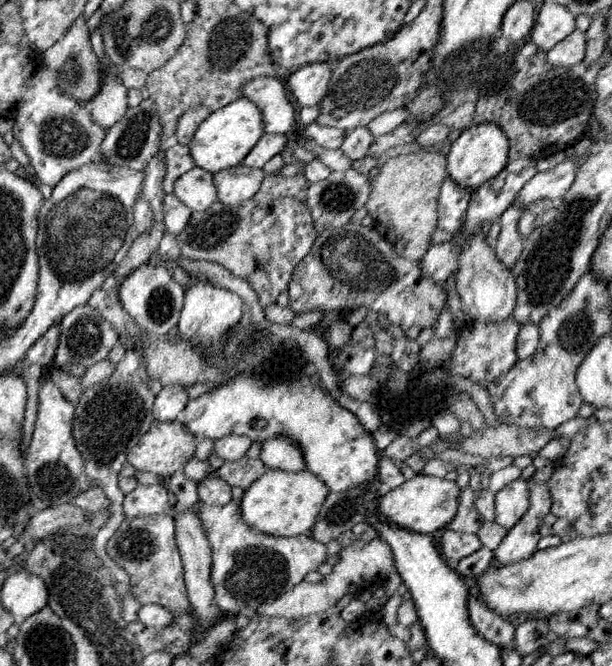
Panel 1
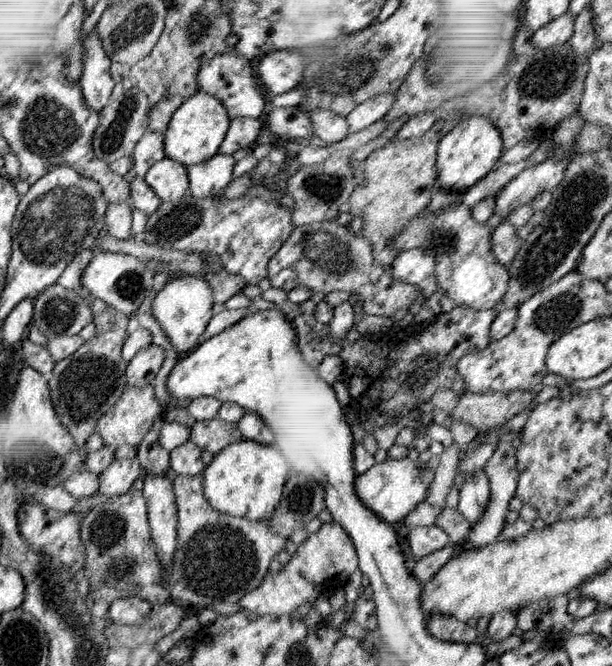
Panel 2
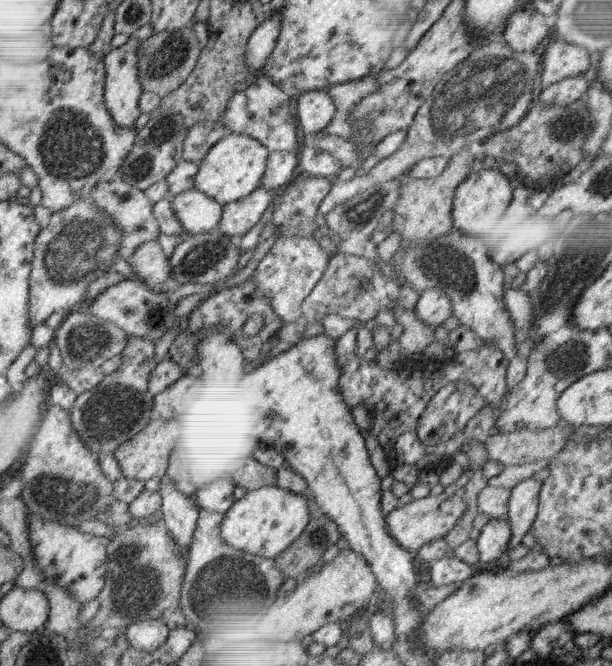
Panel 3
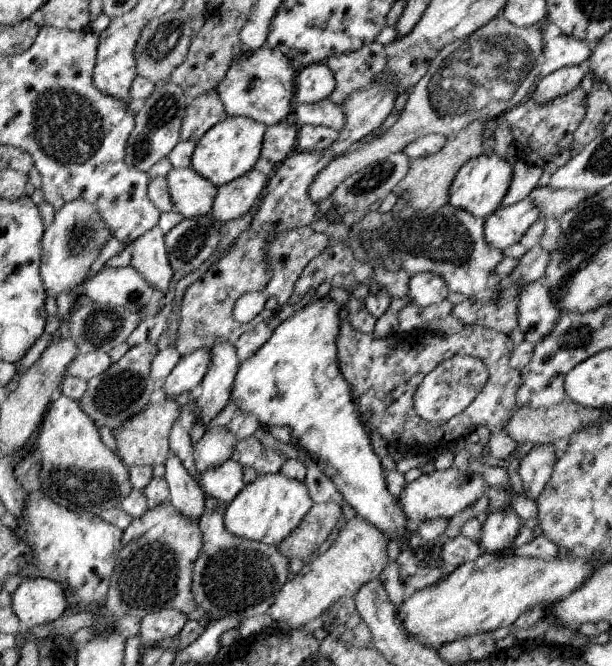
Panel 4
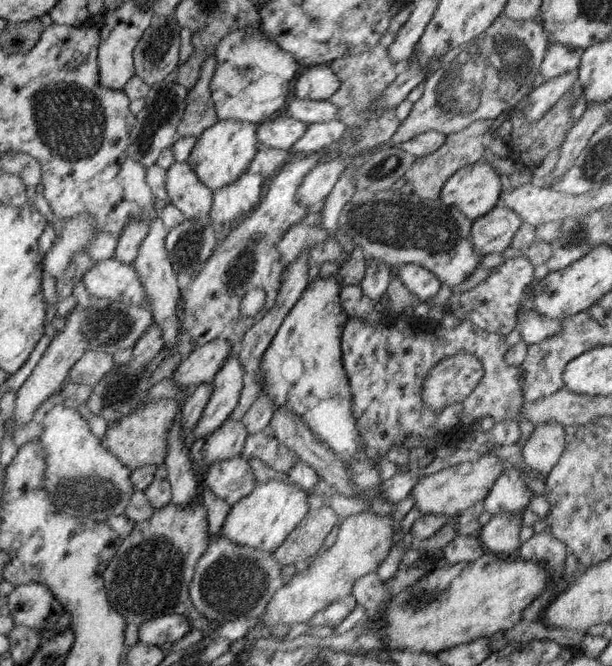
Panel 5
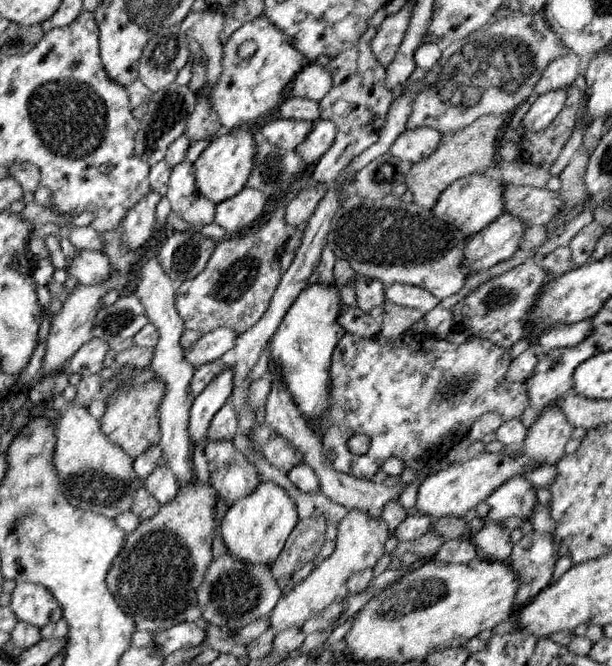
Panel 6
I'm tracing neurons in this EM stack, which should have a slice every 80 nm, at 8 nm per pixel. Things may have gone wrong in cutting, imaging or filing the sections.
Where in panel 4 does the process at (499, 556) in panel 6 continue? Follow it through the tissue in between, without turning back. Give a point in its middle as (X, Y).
(498, 531)

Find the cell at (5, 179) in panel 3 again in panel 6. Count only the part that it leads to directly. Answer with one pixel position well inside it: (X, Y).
(5, 196)

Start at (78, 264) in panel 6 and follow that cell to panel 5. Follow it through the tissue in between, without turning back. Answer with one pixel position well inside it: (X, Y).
(107, 280)

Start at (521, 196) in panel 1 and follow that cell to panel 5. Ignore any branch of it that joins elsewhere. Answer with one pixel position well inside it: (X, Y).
(492, 233)

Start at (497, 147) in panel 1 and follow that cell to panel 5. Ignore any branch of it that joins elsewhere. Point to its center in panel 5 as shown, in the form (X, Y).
(474, 189)

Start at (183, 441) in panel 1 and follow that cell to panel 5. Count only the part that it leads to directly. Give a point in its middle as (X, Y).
(137, 438)

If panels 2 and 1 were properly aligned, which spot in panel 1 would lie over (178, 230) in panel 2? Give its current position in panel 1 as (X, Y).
(205, 240)

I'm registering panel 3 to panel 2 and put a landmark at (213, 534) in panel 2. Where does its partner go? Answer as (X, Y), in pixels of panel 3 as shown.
(227, 565)

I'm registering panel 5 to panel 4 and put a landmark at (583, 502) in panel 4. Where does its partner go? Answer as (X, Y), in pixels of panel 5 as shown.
(589, 493)

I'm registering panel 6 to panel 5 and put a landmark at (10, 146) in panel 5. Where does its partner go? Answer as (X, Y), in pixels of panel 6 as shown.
(8, 146)

